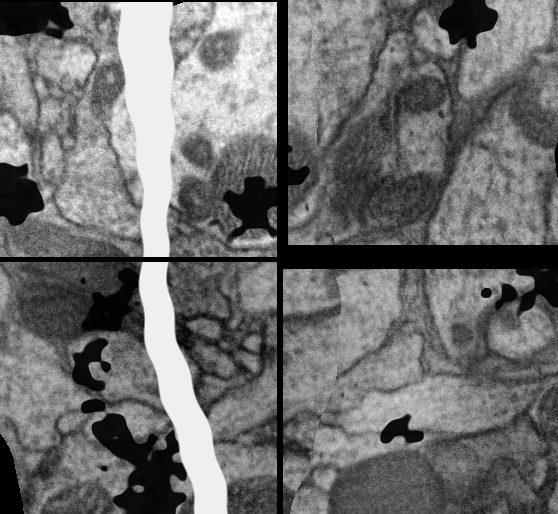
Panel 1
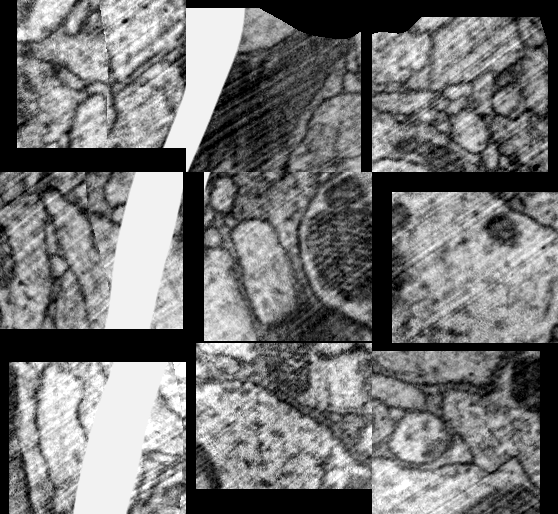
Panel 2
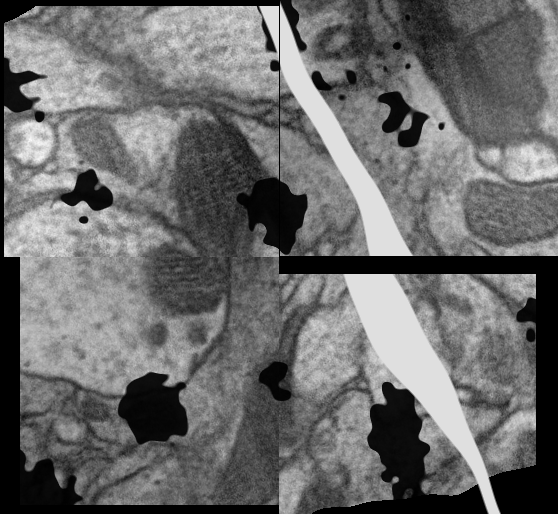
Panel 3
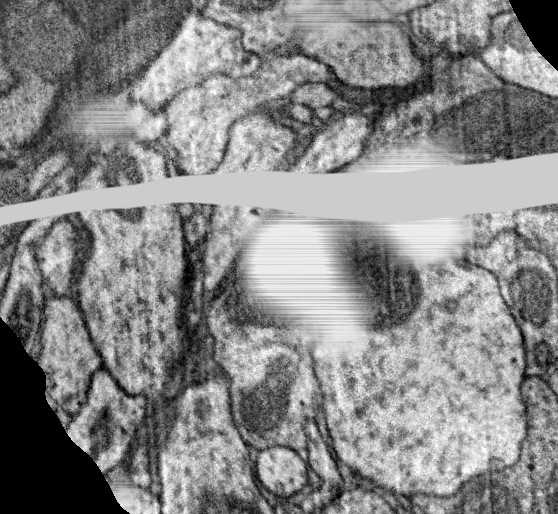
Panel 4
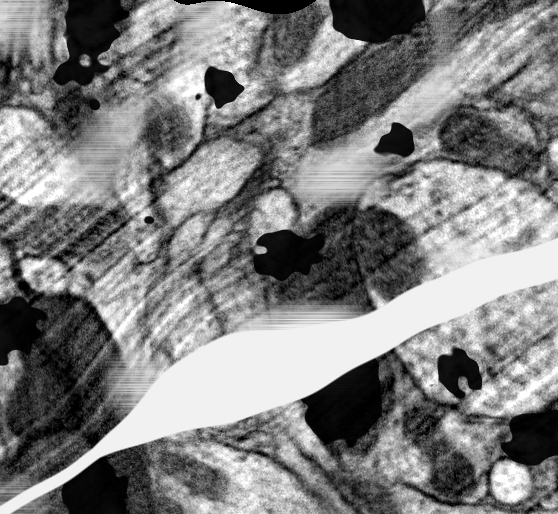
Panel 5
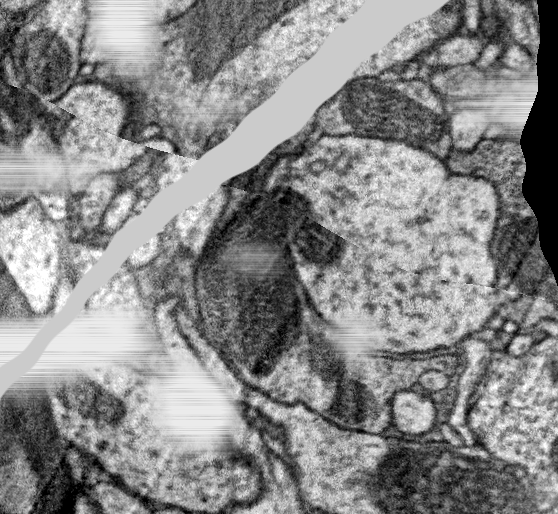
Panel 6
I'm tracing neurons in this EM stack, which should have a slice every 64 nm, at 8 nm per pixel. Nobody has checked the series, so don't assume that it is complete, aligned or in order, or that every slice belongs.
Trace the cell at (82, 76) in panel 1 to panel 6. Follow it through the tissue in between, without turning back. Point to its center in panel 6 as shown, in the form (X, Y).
(468, 127)

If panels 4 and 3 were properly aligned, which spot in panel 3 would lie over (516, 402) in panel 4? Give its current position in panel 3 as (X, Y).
(56, 373)

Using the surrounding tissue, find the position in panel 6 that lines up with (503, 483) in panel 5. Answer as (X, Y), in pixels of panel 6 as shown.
(407, 414)

